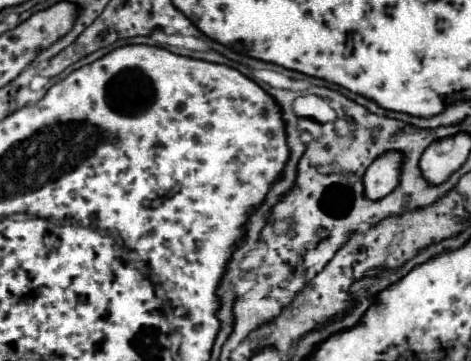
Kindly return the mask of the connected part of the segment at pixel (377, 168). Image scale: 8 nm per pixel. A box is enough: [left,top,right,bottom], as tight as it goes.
[362,151,402,201]

